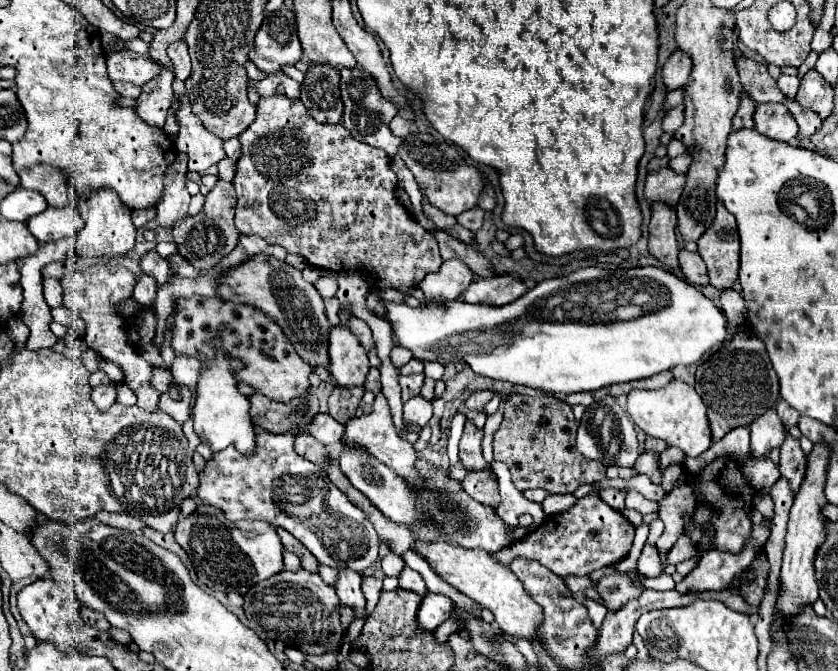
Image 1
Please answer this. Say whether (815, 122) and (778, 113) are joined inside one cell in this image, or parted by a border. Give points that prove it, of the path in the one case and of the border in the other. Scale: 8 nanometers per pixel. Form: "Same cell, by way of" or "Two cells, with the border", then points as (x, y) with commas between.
Two cells, with the border (785, 104), (799, 128), (795, 140)

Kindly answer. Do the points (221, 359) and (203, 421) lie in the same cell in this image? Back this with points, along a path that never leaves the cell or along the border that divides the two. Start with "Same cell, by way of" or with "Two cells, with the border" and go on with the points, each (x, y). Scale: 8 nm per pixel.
Same cell, by way of (207, 390)

